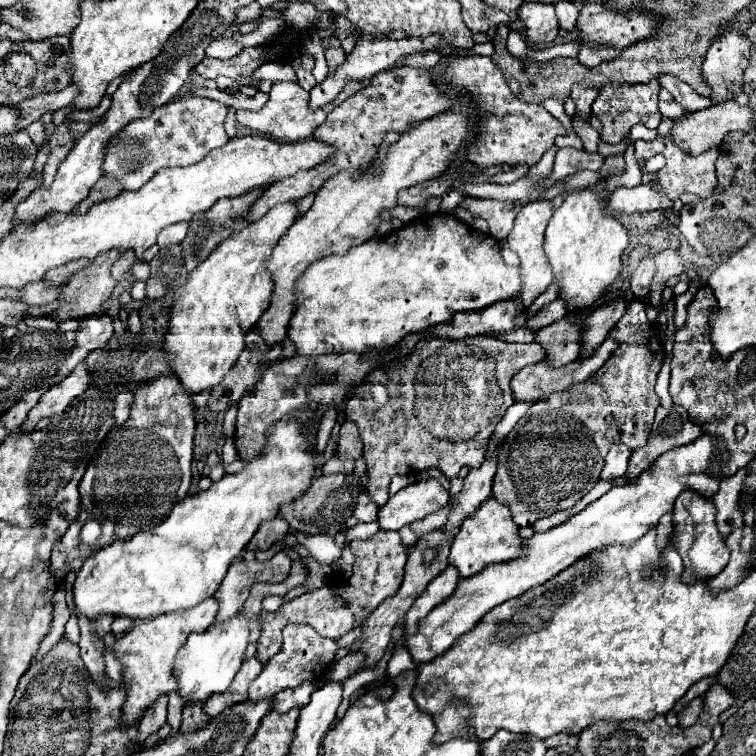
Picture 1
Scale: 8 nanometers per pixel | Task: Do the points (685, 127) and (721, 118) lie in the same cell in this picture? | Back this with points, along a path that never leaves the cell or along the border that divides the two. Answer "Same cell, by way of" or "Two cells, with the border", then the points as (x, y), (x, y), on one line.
Same cell, by way of (708, 132)

